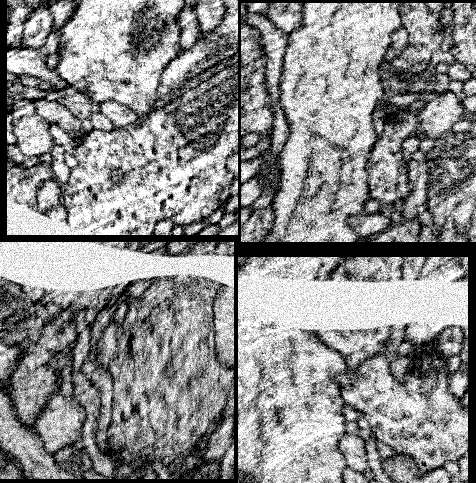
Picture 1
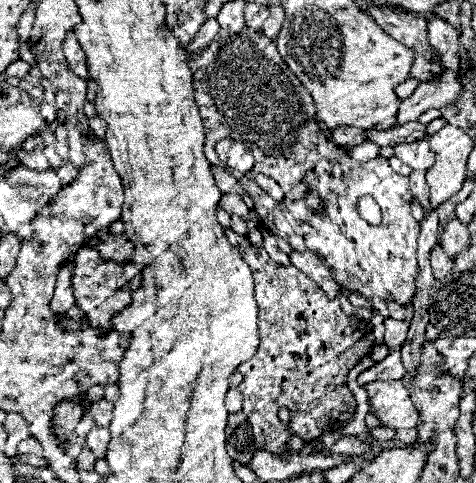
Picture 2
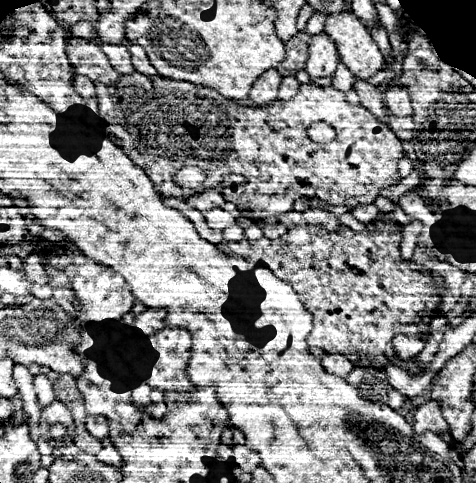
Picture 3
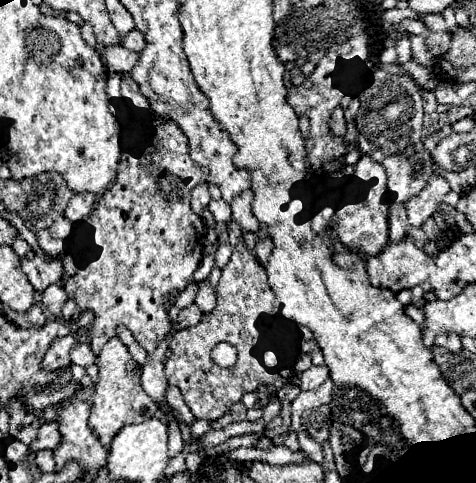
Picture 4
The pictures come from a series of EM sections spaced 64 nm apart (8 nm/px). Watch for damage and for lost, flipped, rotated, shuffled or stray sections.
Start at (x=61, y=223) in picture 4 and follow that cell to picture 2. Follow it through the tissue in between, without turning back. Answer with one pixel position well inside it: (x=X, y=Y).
(x=366, y=152)

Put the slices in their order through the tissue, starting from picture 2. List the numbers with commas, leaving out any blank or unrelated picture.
2, 3, 1, 4

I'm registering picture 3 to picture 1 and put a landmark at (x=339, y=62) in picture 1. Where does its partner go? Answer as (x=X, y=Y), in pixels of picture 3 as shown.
(x=62, y=172)

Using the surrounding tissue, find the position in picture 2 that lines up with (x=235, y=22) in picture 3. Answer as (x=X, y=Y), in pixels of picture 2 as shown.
(x=381, y=70)

